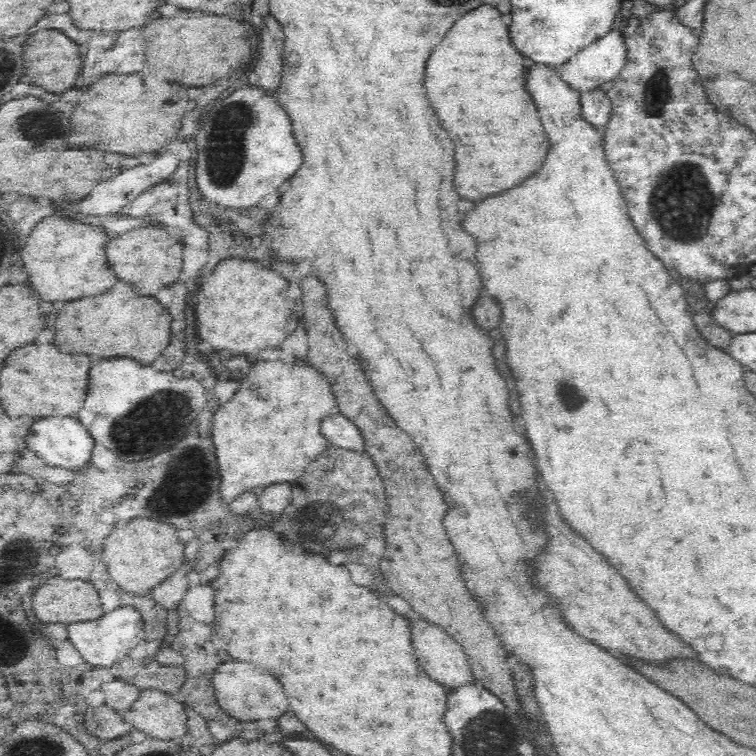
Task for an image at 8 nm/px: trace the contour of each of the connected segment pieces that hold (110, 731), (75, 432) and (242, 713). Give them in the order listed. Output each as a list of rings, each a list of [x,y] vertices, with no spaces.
[[[106,705],[88,708],[88,712],[85,712],[83,717],[83,727],[93,738],[104,741],[128,735],[131,729],[131,726],[123,720],[122,715]]]
[[[48,416],[36,422],[26,436],[26,444],[30,450],[34,450],[48,466],[62,466],[73,472],[79,472],[78,468],[88,468],[94,448],[94,438],[90,432],[74,418],[70,416]]]
[[[222,662],[214,670],[212,677],[212,696],[220,705],[220,710],[242,722],[254,723],[262,718],[280,718],[288,710],[288,698],[282,684],[272,674],[260,674],[254,664],[248,662]]]

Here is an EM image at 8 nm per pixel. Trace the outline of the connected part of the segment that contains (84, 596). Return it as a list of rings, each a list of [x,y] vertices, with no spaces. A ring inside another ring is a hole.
[[[60,575],[54,578],[48,578],[42,586],[34,590],[34,612],[42,622],[64,622],[72,624],[80,621],[90,621],[100,618],[104,614],[98,592],[92,585],[91,580],[68,580],[60,578]]]

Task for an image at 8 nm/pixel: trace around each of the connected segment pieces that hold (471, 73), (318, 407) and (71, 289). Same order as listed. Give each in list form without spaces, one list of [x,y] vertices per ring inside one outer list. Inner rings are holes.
[[[482,4],[478,8],[472,8],[452,26],[452,30],[428,58],[426,66],[428,98],[444,130],[448,130],[452,142],[456,144],[454,188],[460,192],[462,198],[470,198],[476,202],[488,198],[490,194],[516,188],[528,176],[538,172],[546,161],[550,148],[550,140],[546,138],[538,116],[539,108],[536,108],[532,96],[526,92],[526,68],[534,66],[535,62],[522,58],[516,48],[512,48],[508,32],[509,25],[505,15],[495,6]]]
[[[253,361],[248,378],[242,380],[240,390],[230,402],[220,403],[211,420],[214,422],[212,438],[216,444],[216,458],[222,482],[220,494],[226,504],[240,495],[252,492],[258,494],[270,484],[288,483],[292,486],[305,472],[307,466],[319,458],[328,447],[328,441],[320,432],[324,418],[336,413],[336,399],[328,382],[314,367],[306,362],[284,364],[275,361]]]
[[[48,216],[40,224],[36,224],[34,232],[28,236],[26,246],[22,248],[22,260],[26,270],[30,270],[30,282],[34,290],[40,294],[42,300],[78,300],[84,296],[98,296],[112,288],[118,282],[114,270],[108,266],[106,260],[106,244],[108,234],[100,226],[88,226],[78,220],[62,218],[62,216]],[[110,282],[112,284],[100,284]]]

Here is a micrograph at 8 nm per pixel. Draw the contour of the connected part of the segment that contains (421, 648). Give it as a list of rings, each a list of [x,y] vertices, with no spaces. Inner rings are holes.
[[[412,620],[412,646],[414,646],[414,654],[420,662],[420,666],[426,670],[426,674],[444,685],[448,690],[458,688],[462,684],[472,684],[476,680],[468,664],[467,656],[463,651],[462,645],[458,644],[448,634],[444,634],[444,630],[436,624],[424,622],[424,620]]]

